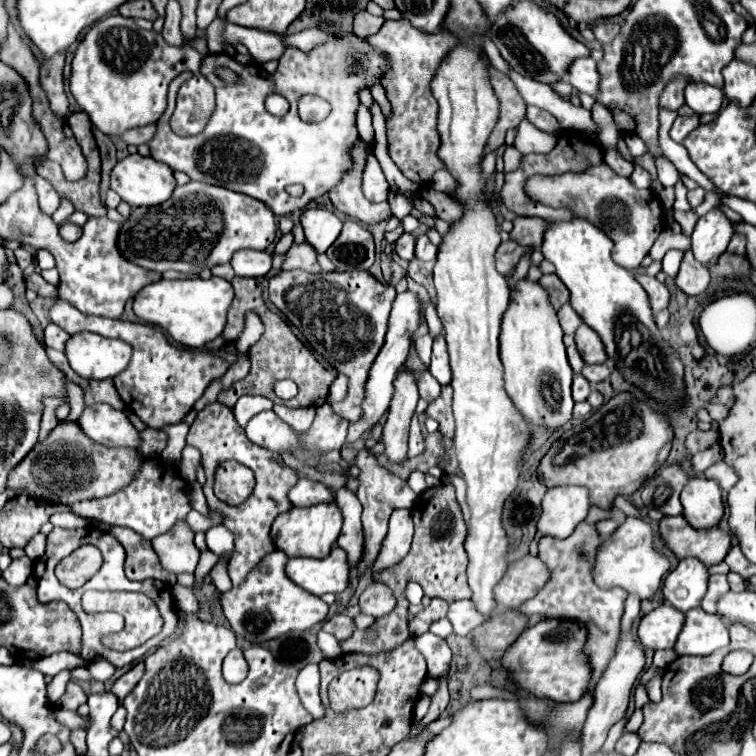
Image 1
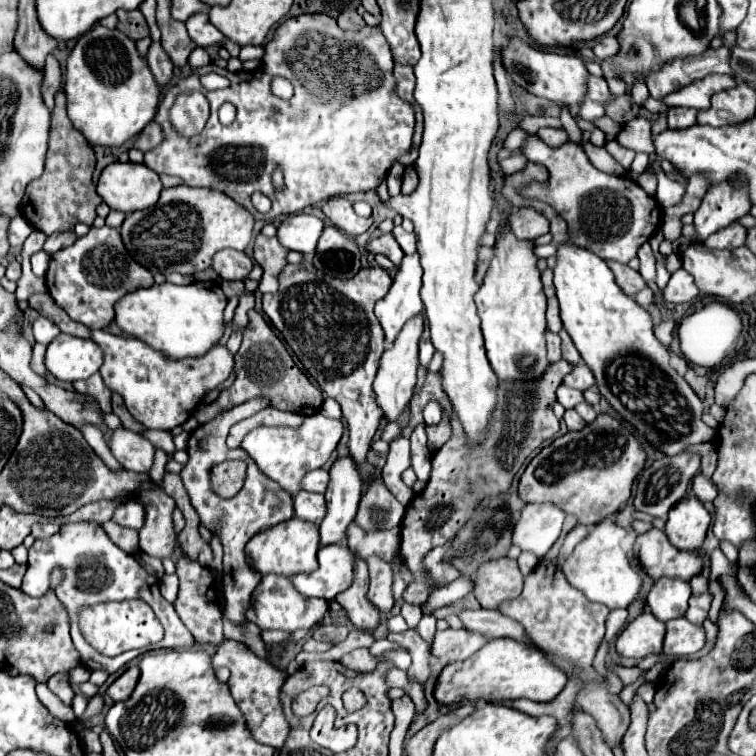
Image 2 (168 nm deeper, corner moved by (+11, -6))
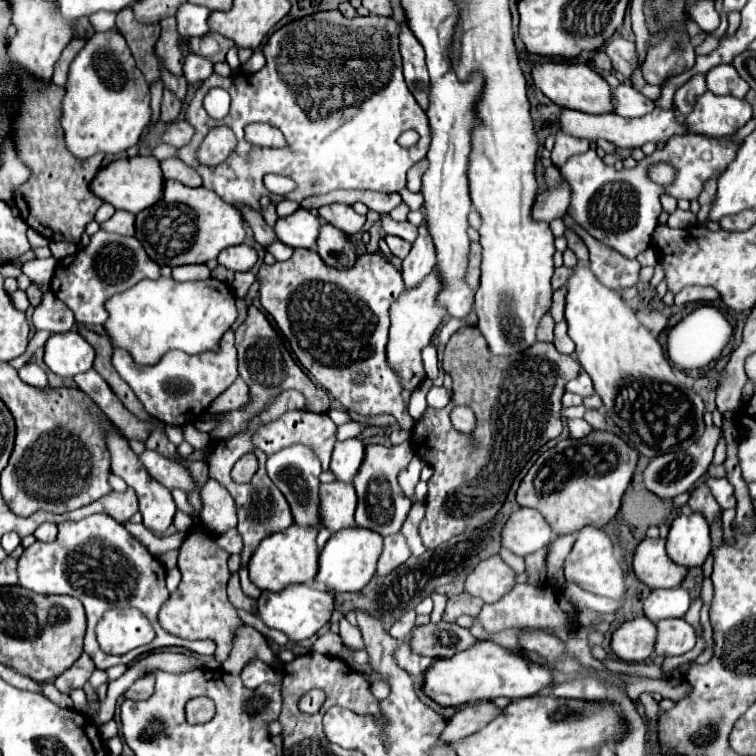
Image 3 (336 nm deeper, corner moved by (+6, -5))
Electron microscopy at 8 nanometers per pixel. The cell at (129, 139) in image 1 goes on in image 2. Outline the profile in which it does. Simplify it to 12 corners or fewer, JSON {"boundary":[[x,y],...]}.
{"boundary":[[151,121],[135,137],[135,147],[149,151],[161,143],[163,129]]}

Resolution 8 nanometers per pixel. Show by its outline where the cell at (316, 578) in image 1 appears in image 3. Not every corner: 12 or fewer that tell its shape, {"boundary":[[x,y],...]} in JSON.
{"boundary":[[364,528],[334,532],[316,584],[362,590],[376,572],[382,538]]}

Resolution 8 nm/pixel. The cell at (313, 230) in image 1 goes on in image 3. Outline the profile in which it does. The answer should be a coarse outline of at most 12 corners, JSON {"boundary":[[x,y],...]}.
{"boundary":[[298,208],[274,232],[290,248],[316,248],[320,220]]}

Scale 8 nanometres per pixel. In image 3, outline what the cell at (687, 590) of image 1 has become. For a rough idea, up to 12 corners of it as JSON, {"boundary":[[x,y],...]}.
{"boundary":[[656,588],[644,600],[652,620],[682,618],[690,594],[682,588]]}

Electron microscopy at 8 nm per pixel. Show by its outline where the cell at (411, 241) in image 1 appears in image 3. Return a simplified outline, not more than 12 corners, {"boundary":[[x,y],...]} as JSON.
{"boundary":[[386,236],[386,244],[400,260],[408,256],[410,244],[398,236]]}

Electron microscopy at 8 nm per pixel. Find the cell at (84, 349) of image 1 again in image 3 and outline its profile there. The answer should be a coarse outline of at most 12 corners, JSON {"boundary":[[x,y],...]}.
{"boundary":[[76,330],[52,334],[46,366],[62,378],[88,372],[94,348]]}

